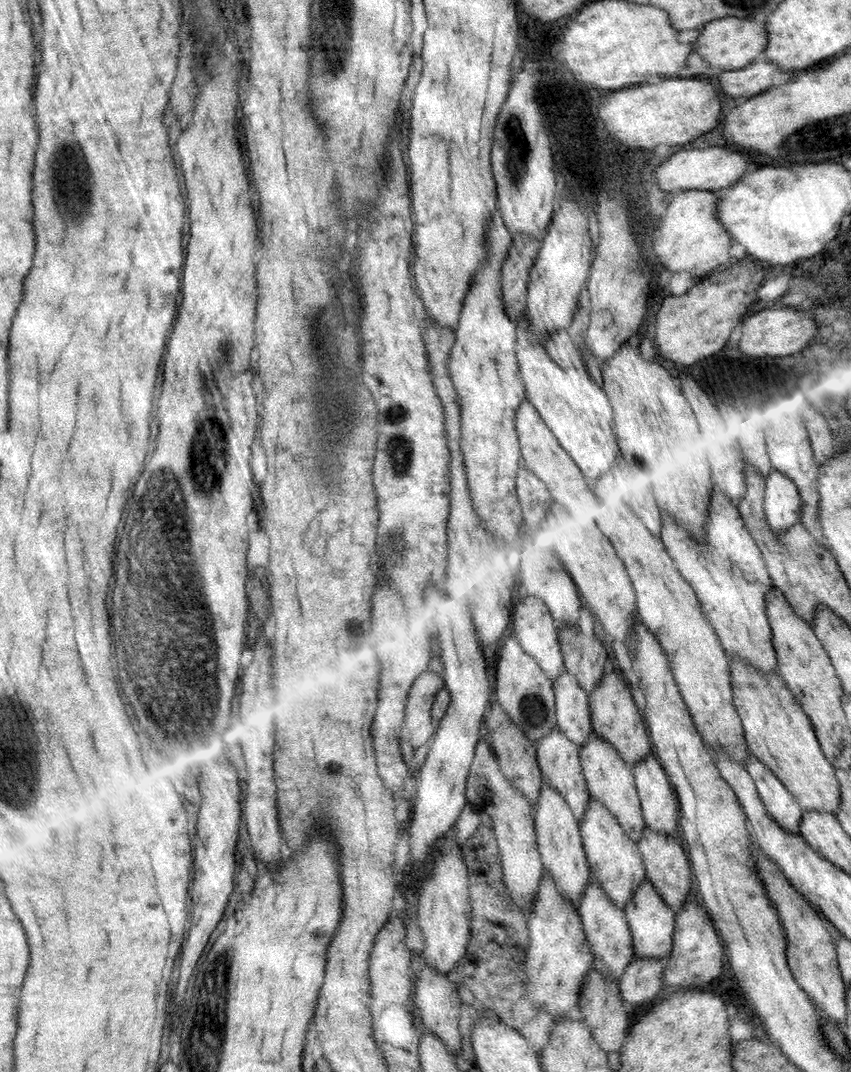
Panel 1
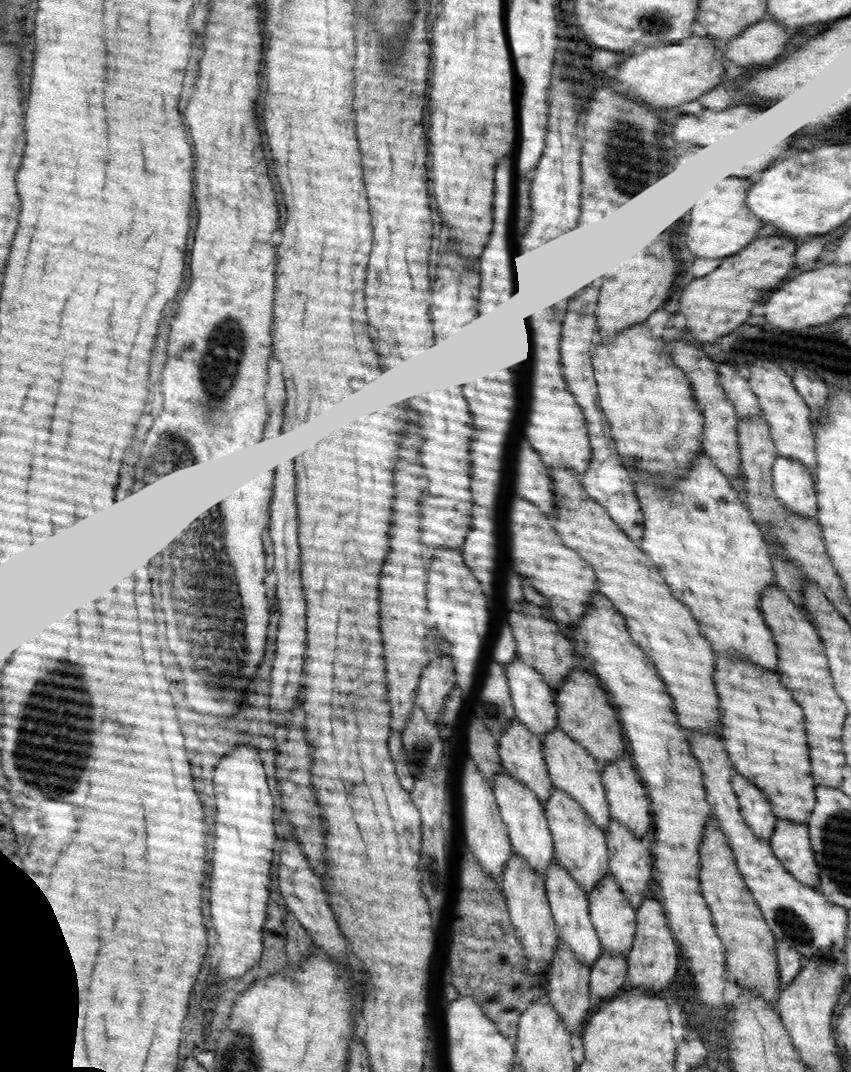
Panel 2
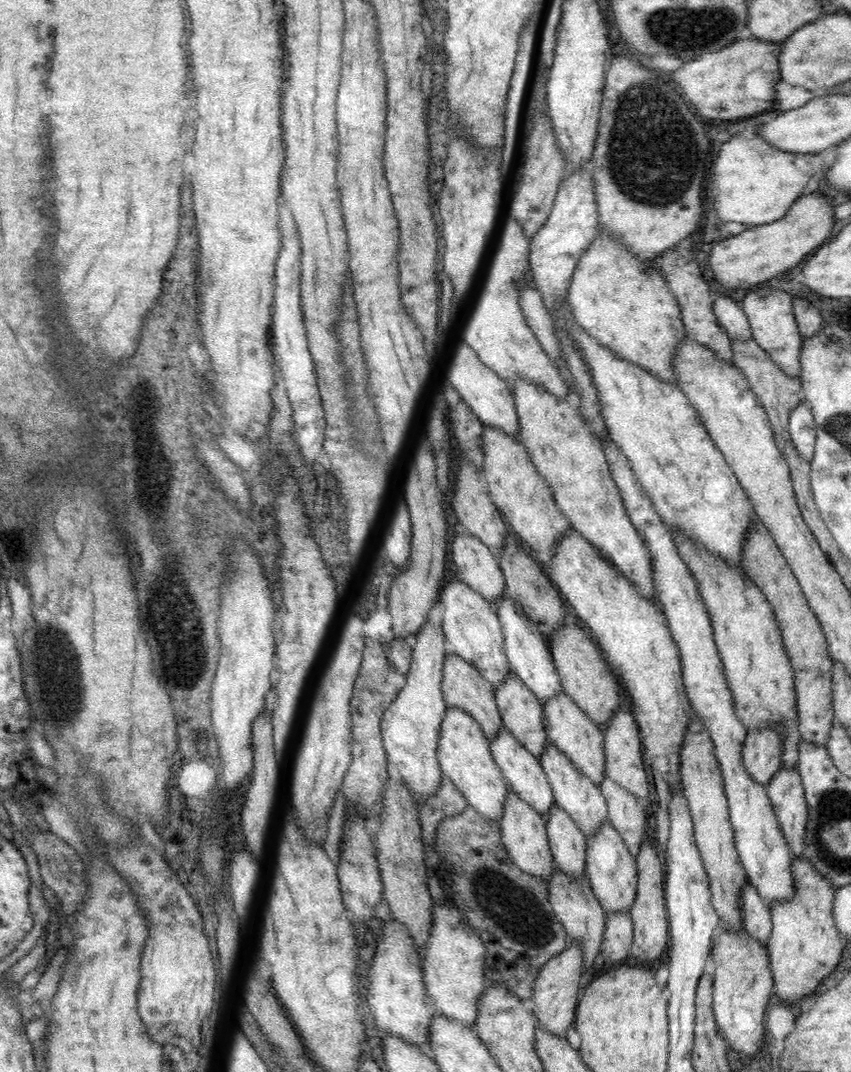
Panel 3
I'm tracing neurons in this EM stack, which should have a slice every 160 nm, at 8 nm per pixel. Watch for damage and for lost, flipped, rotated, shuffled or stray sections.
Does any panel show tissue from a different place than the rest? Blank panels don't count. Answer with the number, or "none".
none

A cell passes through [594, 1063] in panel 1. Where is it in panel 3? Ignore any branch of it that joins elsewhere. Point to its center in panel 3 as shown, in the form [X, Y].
[556, 990]

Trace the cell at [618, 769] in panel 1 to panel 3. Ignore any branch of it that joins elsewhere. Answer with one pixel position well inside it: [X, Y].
[567, 728]

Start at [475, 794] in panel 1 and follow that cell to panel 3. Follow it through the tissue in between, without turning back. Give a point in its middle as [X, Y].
[466, 761]

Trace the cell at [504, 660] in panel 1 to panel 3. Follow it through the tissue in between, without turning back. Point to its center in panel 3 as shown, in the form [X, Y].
[471, 626]

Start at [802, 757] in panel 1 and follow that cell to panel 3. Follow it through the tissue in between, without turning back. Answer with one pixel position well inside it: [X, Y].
[756, 667]

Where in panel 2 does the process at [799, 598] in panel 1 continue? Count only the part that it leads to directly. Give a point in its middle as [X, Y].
[797, 549]

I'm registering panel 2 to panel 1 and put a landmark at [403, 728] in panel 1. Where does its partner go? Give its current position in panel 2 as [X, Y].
[419, 736]

